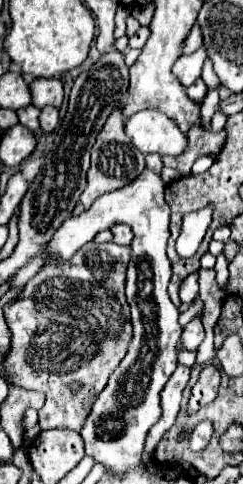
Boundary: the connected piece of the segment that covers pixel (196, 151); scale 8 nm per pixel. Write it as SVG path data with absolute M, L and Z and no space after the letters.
M197 122L195 126L191 126L185 132L185 136L187 136L187 148L185 148L183 154L161 158L163 166L177 168L177 170L181 170L183 176L191 172L191 166L199 156L205 156L205 154L217 156L219 150L223 148L223 144L225 144L227 132L225 132L225 128L221 132L213 132L211 128L205 128L201 122Z

